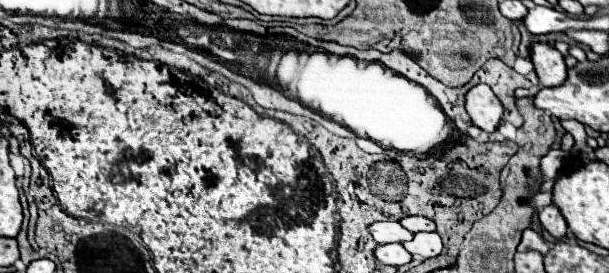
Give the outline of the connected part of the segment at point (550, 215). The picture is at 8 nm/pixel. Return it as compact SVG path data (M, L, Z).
M548 205L544 207L540 213L538 213L538 219L542 223L542 227L556 239L564 239L566 237L566 231L568 231L568 225L566 225L566 219L562 217L560 209L556 205Z

